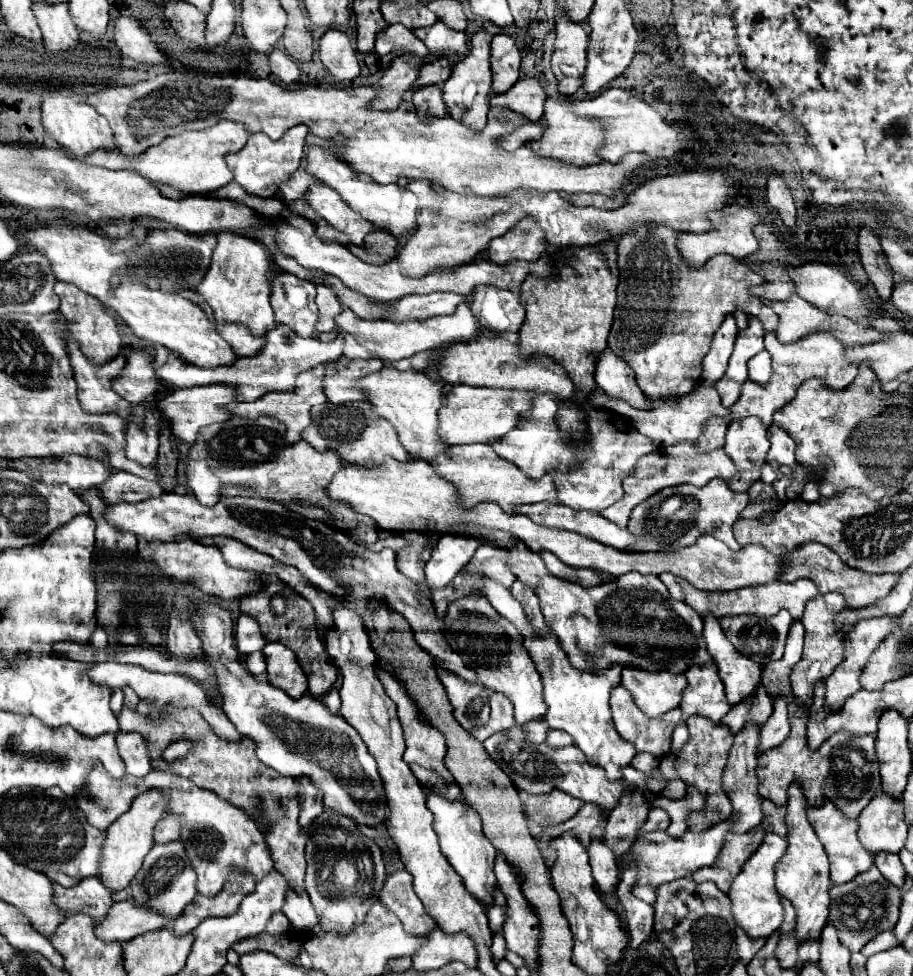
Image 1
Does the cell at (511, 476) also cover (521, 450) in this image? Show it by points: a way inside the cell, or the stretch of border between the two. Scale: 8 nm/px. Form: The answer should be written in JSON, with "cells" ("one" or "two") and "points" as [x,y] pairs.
{"cells":"two","points":[[489,444],[498,456],[515,464],[531,479],[540,479],[547,473],[553,473],[559,503]]}

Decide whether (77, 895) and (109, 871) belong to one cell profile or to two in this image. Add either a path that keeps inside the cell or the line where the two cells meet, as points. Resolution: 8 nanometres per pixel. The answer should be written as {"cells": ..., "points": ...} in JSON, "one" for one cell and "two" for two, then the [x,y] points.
{"cells":"two","points":[[97,875],[97,877],[102,881],[102,884],[106,885],[106,888],[109,888],[113,892]]}

